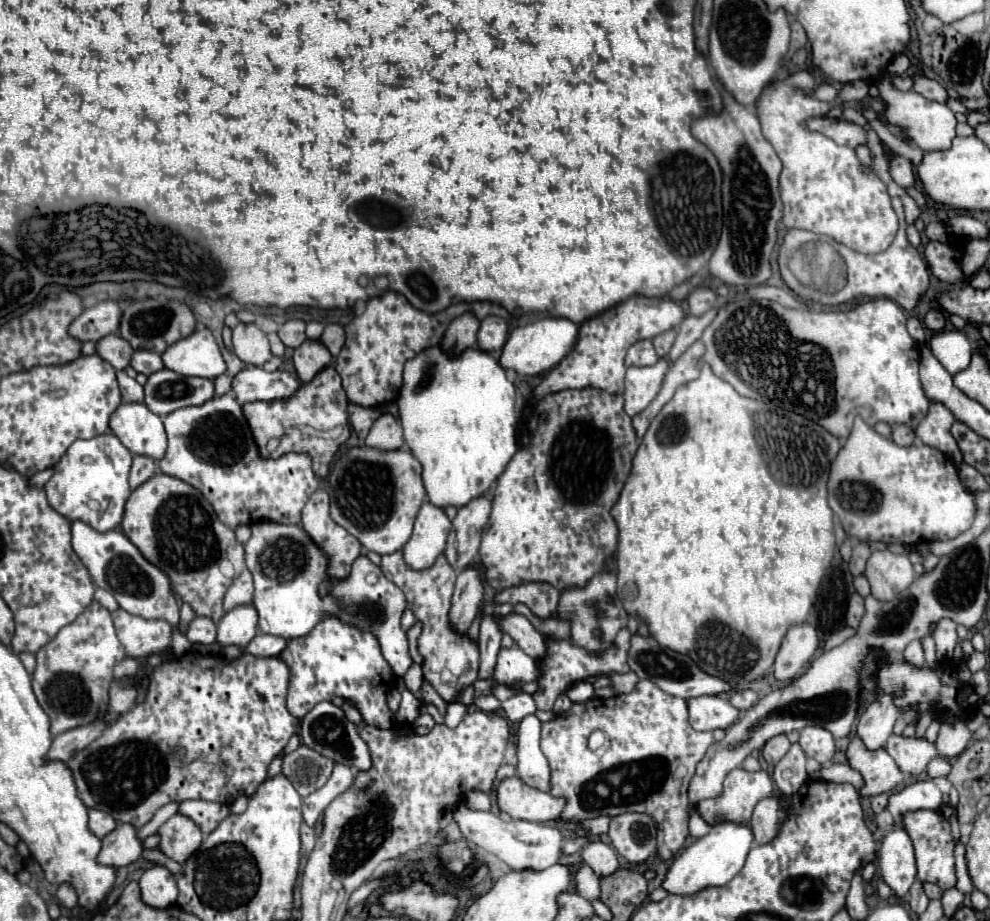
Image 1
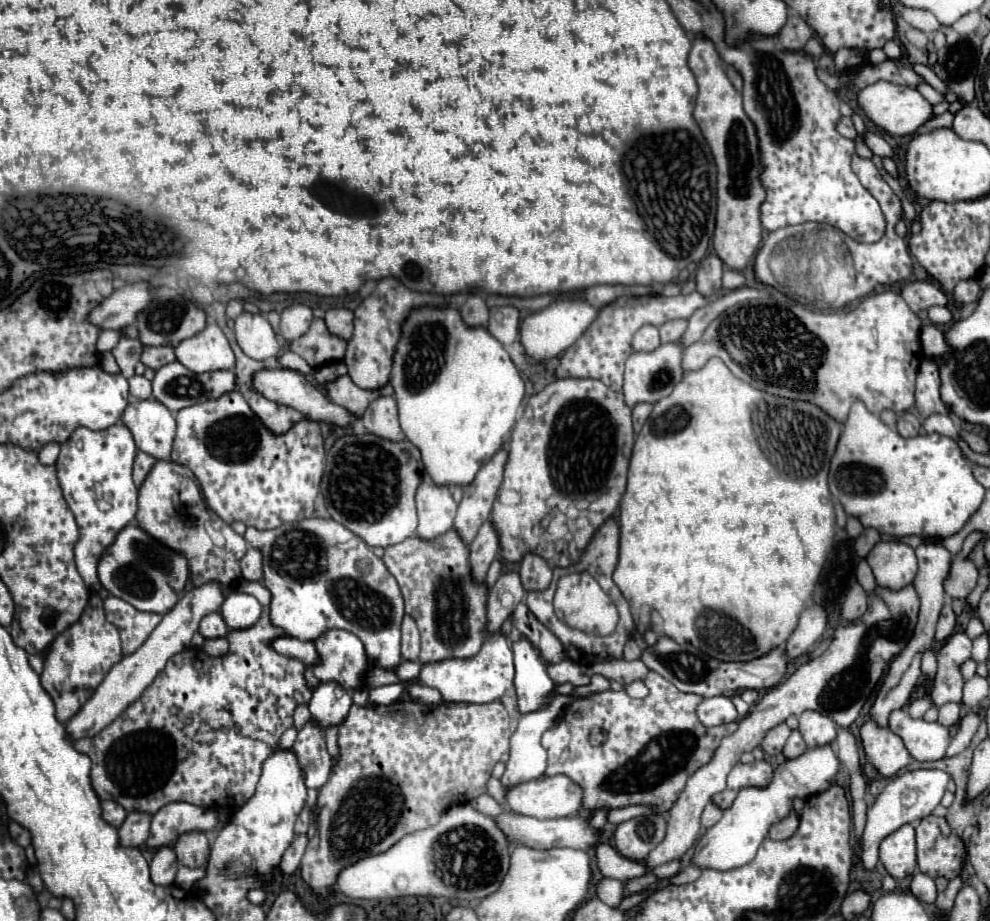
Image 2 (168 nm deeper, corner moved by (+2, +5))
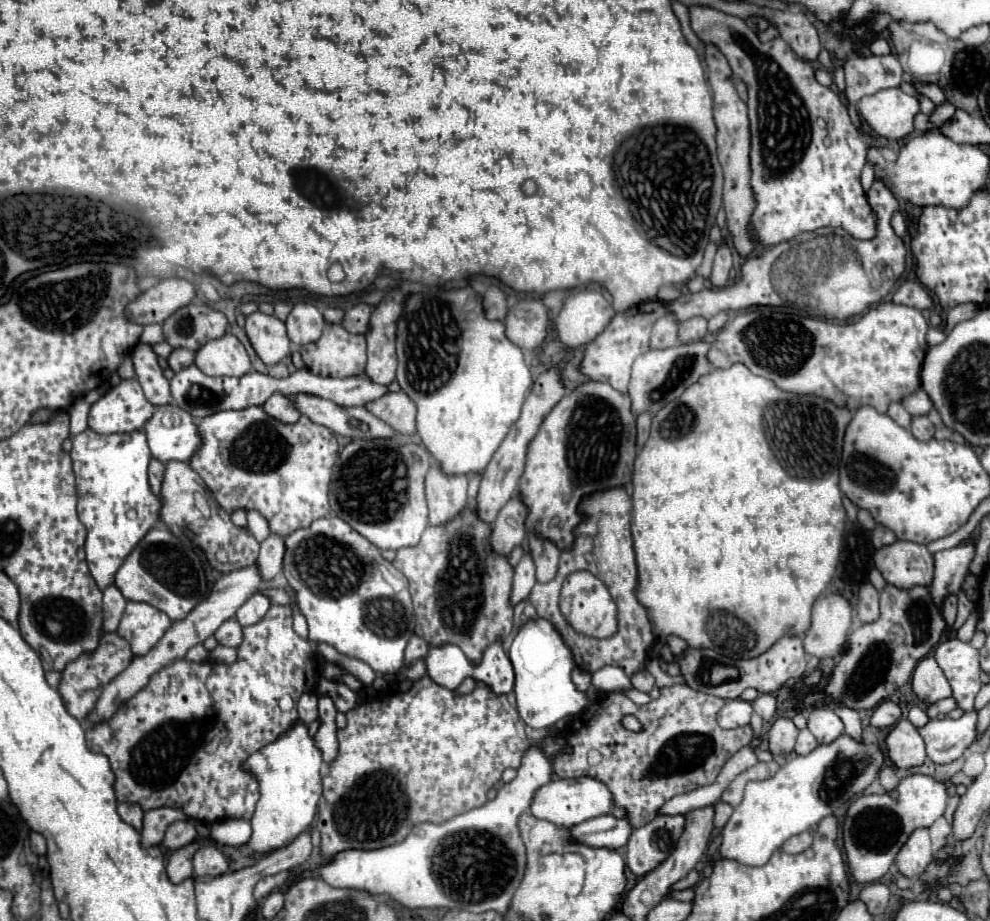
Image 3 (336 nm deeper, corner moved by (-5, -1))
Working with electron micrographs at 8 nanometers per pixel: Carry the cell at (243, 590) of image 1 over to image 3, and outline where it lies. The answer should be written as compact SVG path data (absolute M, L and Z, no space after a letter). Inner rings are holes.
M269 535L261 543L261 551L259 551L255 565L261 571L263 581L271 581L277 573L281 573L283 553L285 553L285 545L283 545L283 539L277 535Z

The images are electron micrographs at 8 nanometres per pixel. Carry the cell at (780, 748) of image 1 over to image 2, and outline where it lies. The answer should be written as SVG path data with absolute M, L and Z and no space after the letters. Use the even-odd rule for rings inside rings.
M780 723L780 725L776 725L774 729L770 729L766 733L766 737L764 737L764 741L762 741L760 747L770 757L772 755L778 755L782 751L782 747L784 747L784 743L786 743L788 737L790 737L790 727L786 723Z

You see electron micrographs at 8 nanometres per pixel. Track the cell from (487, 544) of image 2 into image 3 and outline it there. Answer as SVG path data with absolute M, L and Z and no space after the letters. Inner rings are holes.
M515 495L509 503L499 511L497 519L491 525L491 547L497 555L509 555L527 535L525 531L525 515L527 509L521 503L521 497Z

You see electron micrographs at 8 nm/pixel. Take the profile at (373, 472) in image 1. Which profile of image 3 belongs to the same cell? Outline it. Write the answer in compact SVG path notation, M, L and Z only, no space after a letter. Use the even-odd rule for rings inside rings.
M359 439L345 445L329 485L331 511L379 549L401 549L419 543L427 523L423 481L431 457L423 445L389 439Z

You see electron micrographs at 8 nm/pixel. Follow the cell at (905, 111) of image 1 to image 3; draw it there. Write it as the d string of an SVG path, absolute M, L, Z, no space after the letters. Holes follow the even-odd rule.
M881 89L859 101L859 115L885 139L905 139L913 133L913 119L919 113L919 101L901 89Z

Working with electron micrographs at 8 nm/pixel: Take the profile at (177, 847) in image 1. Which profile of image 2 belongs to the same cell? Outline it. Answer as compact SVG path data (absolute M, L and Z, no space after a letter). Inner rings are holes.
M190 831L178 837L174 851L178 855L180 865L204 867L210 857L210 843L202 831Z

